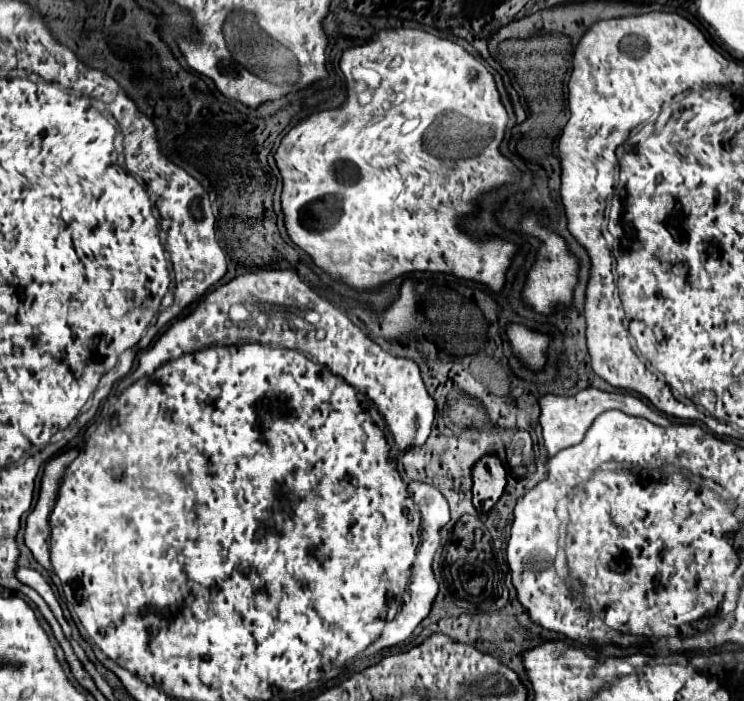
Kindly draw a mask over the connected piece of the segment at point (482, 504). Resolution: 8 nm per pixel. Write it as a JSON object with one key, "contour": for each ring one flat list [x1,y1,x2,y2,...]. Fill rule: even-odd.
{"contour":[[493,454,483,456,473,466,473,506,479,514,491,512,491,508,503,496,507,474,501,460]]}

